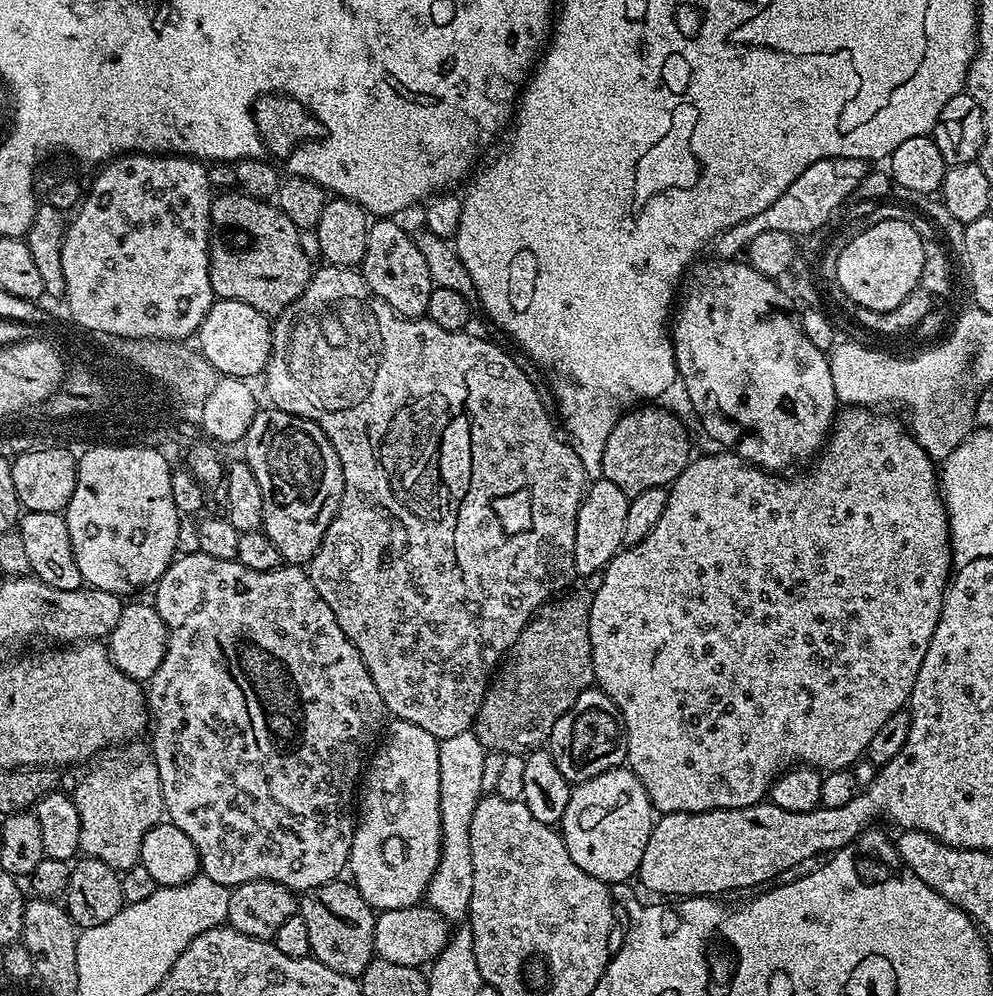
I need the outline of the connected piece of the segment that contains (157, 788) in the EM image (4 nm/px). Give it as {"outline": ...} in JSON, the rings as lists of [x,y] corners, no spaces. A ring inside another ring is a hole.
{"outline":[[[124,742],[119,746],[109,746],[103,749],[103,751],[101,751],[99,755],[91,761],[90,767],[92,767],[92,769],[90,769],[89,772],[77,782],[76,789],[71,789],[70,792],[74,806],[78,806],[78,819],[82,822],[82,838],[80,839],[81,853],[83,853],[87,859],[97,860],[98,862],[106,862],[106,866],[115,868],[117,873],[120,874],[123,874],[127,868],[132,868],[140,862],[142,838],[146,838],[148,831],[152,829],[155,824],[161,823],[166,816],[164,811],[164,799],[162,798],[162,786],[158,782],[158,766],[156,765],[156,761],[152,758],[151,747],[149,747],[147,743],[139,744],[140,743],[137,743],[133,746],[131,743]]]}

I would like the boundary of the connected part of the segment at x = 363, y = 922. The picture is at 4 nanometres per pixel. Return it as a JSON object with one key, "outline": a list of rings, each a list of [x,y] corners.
{"outline":[[[337,878],[329,884],[311,888],[309,892],[303,893],[298,904],[298,914],[306,922],[306,931],[310,934],[310,955],[313,960],[322,962],[322,966],[330,966],[330,970],[338,970],[338,974],[358,978],[366,970],[368,963],[374,959],[374,926],[377,913],[366,902],[366,898],[362,898],[355,884],[347,879]]]}

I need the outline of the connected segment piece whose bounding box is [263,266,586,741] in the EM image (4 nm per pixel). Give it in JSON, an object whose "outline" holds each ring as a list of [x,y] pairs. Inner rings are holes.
{"outline":[[[335,266],[317,267],[312,274],[312,280],[306,286],[306,290],[295,300],[285,312],[281,312],[275,317],[272,324],[272,356],[268,359],[266,375],[263,377],[264,384],[268,387],[268,396],[271,407],[280,408],[284,412],[289,412],[295,416],[306,418],[314,422],[330,438],[334,450],[338,454],[338,462],[342,466],[344,475],[344,493],[340,499],[340,505],[336,511],[336,517],[330,522],[326,534],[322,538],[322,546],[314,554],[311,564],[307,565],[308,577],[314,582],[314,590],[322,594],[322,602],[334,610],[334,618],[338,618],[338,626],[342,626],[342,634],[350,638],[350,642],[358,650],[370,678],[374,678],[374,686],[378,686],[378,694],[382,694],[382,702],[385,709],[395,719],[414,722],[414,726],[422,726],[422,730],[427,730],[435,740],[442,741],[446,738],[454,738],[454,734],[462,734],[469,731],[476,723],[476,715],[484,701],[484,694],[488,690],[488,685],[497,671],[498,665],[505,659],[506,653],[511,648],[518,634],[522,634],[525,626],[532,621],[538,609],[548,603],[557,594],[563,593],[569,587],[571,580],[577,579],[576,567],[574,566],[574,530],[576,529],[576,519],[580,503],[586,491],[586,479],[584,480],[584,464],[581,453],[575,447],[563,444],[556,437],[556,432],[552,429],[552,420],[548,417],[548,412],[544,409],[544,404],[540,401],[540,396],[536,393],[536,388],[532,385],[532,380],[516,365],[516,360],[512,356],[507,356],[496,344],[491,344],[488,340],[483,340],[480,336],[471,336],[471,331],[455,332],[454,330],[442,330],[432,320],[427,318],[409,318],[400,316],[395,310],[380,299],[373,296],[370,286],[365,282],[363,275],[356,268],[338,268]]]}

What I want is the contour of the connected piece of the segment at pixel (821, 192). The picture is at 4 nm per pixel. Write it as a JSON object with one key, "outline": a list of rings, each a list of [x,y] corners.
{"outline":[[[839,156],[814,162],[802,170],[802,174],[790,182],[788,189],[774,203],[766,206],[766,210],[762,210],[762,214],[754,214],[754,218],[738,222],[733,228],[725,228],[714,241],[715,255],[720,258],[739,257],[747,249],[748,243],[758,238],[758,234],[781,232],[793,238],[801,238],[818,231],[831,218],[835,208],[842,207],[848,199],[856,196],[857,186],[869,171],[869,165],[858,158]]]}

